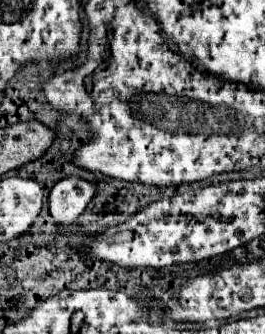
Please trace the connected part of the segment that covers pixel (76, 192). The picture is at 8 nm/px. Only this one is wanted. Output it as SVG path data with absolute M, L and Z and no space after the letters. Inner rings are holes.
M63 177L49 194L49 213L59 225L71 225L89 203L89 183L79 177Z

